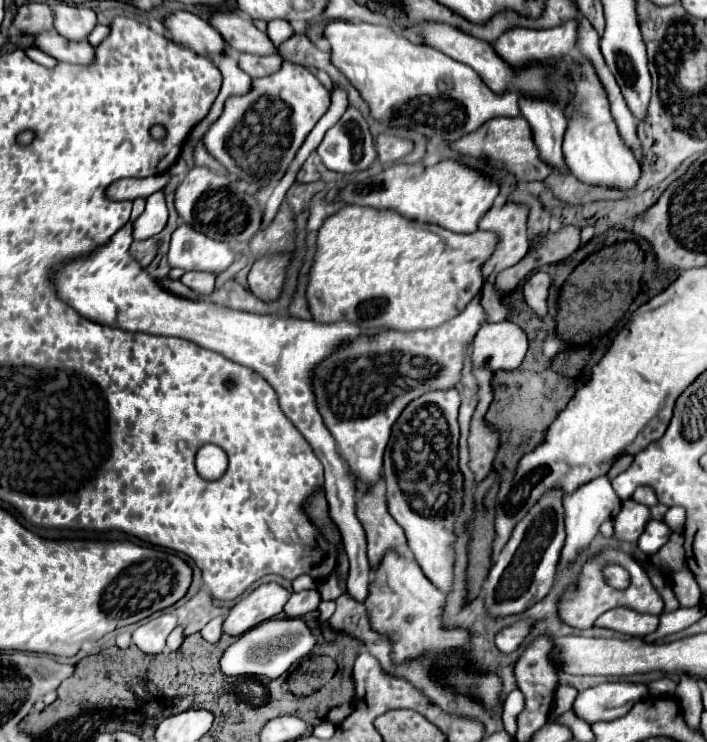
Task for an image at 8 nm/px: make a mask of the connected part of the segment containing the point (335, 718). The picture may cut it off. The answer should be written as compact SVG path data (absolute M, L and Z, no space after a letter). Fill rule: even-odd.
M348 703L348 705L340 705L340 707L334 707L334 709L330 709L326 719L328 719L330 723L338 725L338 723L342 723L342 721L344 721L344 719L346 719L350 713L352 713L352 705Z

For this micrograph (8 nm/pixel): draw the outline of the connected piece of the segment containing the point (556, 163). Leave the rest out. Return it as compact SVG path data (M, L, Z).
M520 97L520 113L532 127L532 135L540 159L552 169L556 169L558 173L568 173L562 155L562 141L568 121L562 115L562 111L554 111L550 103L538 103Z

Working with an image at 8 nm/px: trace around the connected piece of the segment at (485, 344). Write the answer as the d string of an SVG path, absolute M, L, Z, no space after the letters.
M486 323L478 329L472 341L472 365L496 371L514 371L528 349L526 333L510 323Z

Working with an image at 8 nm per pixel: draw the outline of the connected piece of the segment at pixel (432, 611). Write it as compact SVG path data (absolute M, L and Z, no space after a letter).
M388 549L380 561L382 563L370 571L370 593L366 597L366 605L370 611L372 627L392 637L394 661L418 657L428 651L446 653L468 643L466 631L442 629L440 607L444 603L444 595L438 587L434 587L434 583L430 583L430 579L426 579L414 559L398 553L396 549Z

